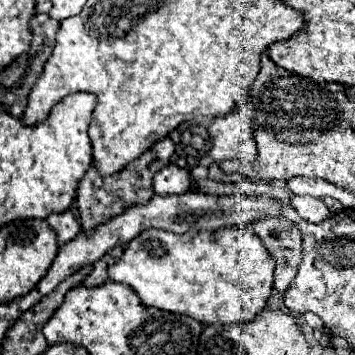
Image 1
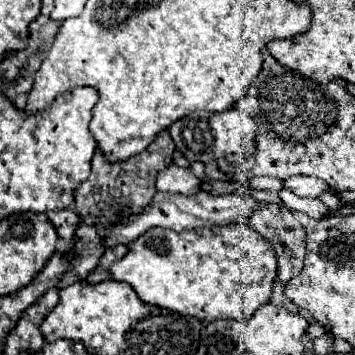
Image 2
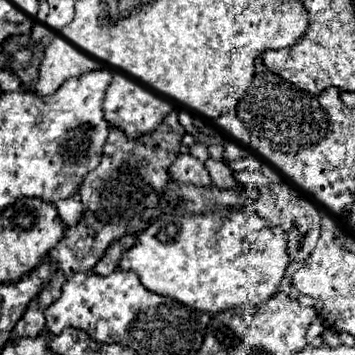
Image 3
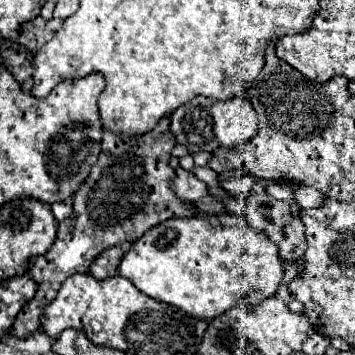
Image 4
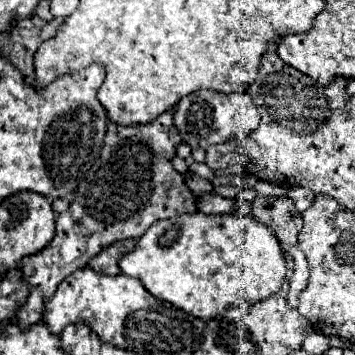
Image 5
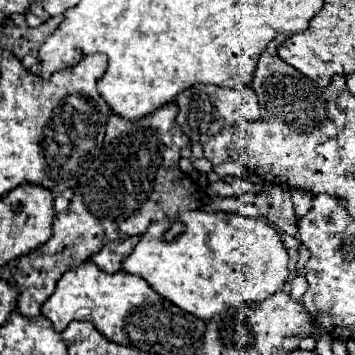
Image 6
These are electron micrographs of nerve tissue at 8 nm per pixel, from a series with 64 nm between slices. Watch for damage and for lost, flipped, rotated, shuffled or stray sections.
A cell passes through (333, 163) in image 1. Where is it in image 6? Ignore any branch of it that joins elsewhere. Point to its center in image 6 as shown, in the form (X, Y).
(320, 139)

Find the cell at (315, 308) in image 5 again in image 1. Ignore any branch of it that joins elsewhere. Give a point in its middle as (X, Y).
(343, 257)

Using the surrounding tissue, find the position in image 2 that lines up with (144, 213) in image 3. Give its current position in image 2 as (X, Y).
(137, 222)

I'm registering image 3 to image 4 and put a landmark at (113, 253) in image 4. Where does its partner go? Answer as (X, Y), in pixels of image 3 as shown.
(119, 246)

